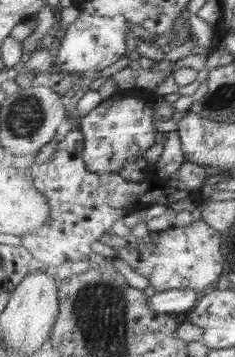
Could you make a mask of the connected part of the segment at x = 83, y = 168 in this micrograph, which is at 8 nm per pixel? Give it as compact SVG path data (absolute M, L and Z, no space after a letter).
M80 129L72 130L60 141L52 157L42 165L35 167L33 183L50 201L50 221L21 237L21 243L31 255L42 261L52 270L68 260L87 259L92 252L90 246L94 241L102 241L106 232L112 231L112 223L122 219L131 210L147 205L166 205L180 203L190 198L192 193L204 186L204 181L213 174L206 166L184 161L170 177L139 181L126 181L120 173L96 174L89 171L84 159L84 136Z

